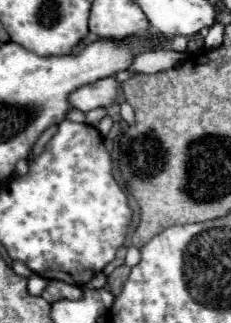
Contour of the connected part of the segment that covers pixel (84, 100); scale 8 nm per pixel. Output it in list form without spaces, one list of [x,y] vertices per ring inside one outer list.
[[[102,78],[102,80],[96,80],[92,84],[86,84],[86,86],[80,86],[78,90],[74,90],[68,96],[68,102],[76,110],[90,112],[98,106],[104,106],[104,108],[112,106],[116,102],[116,94],[118,94],[116,78]]]

